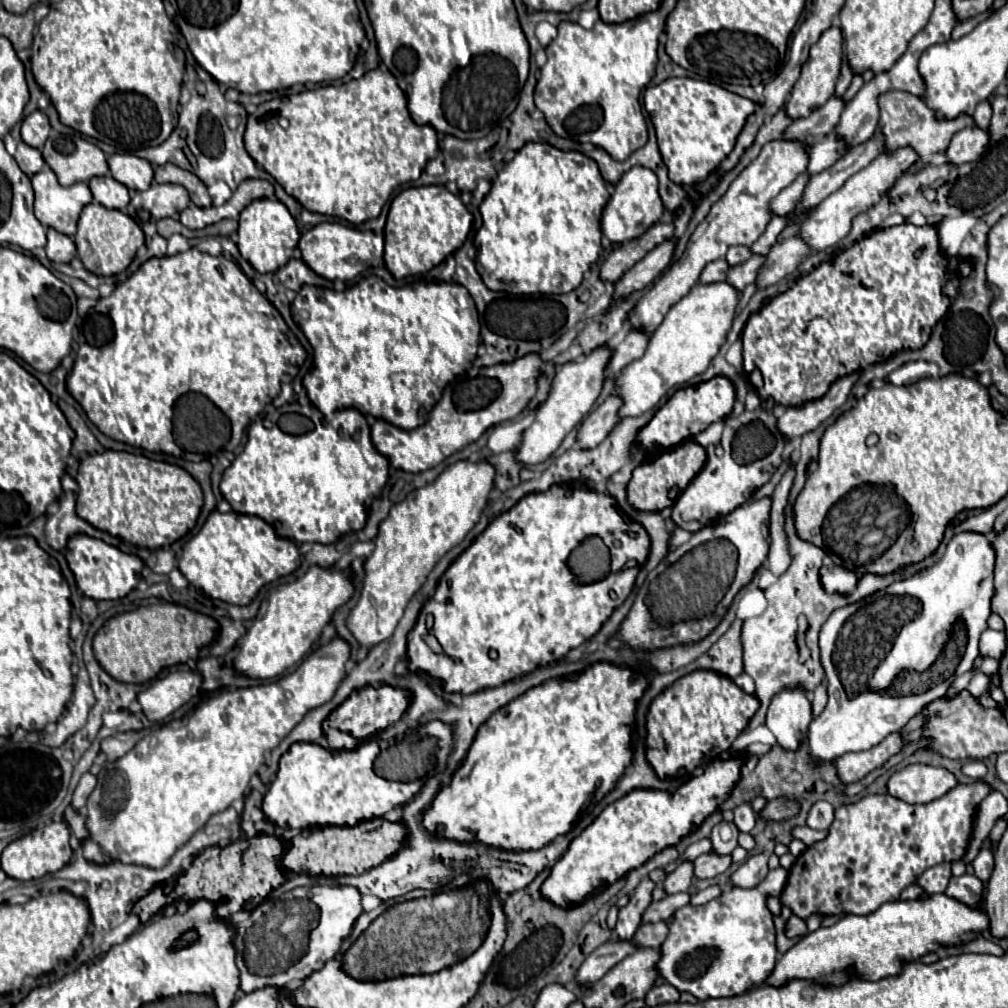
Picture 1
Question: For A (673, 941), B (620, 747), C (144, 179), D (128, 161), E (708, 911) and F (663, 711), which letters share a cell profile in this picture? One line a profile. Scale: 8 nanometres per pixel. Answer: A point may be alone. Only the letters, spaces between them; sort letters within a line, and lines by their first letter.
A E
B
C D
F

